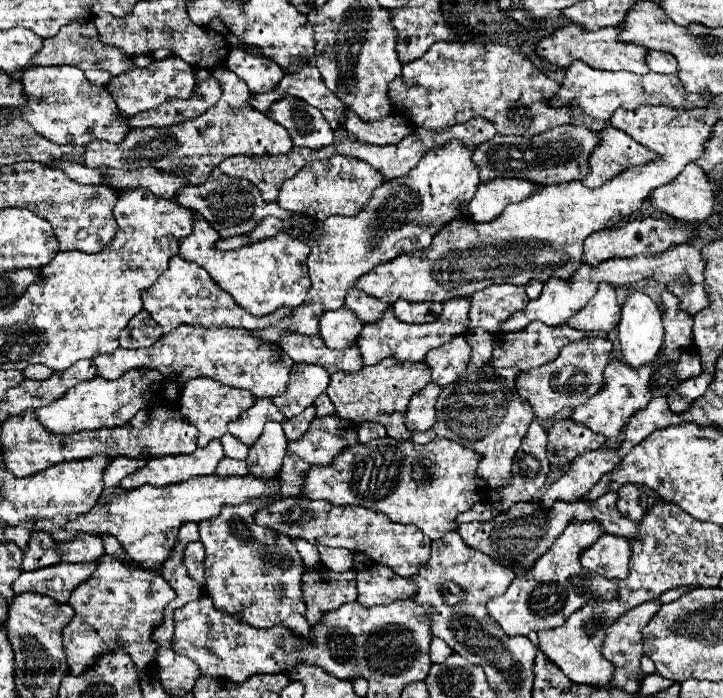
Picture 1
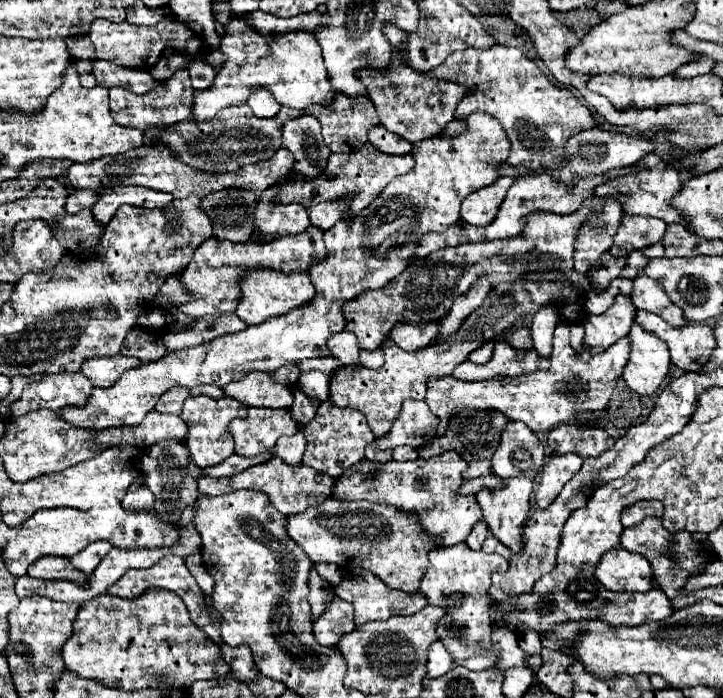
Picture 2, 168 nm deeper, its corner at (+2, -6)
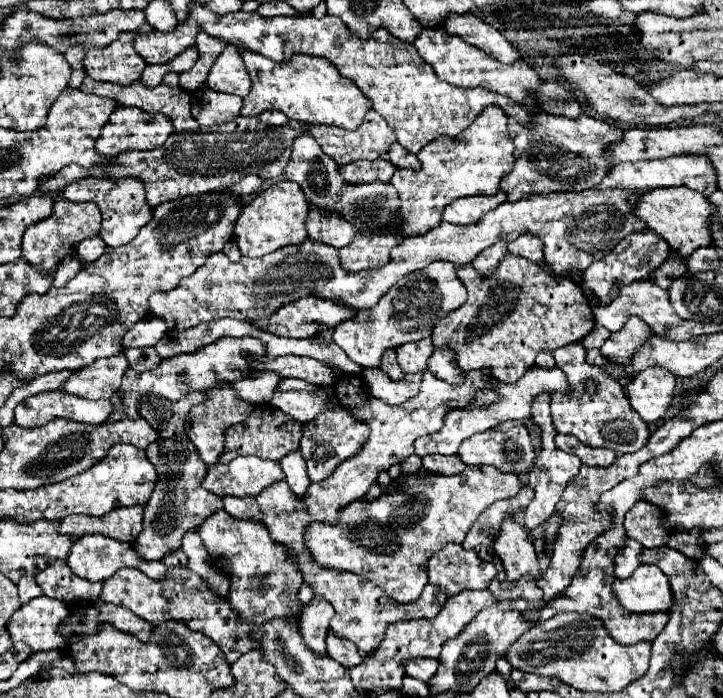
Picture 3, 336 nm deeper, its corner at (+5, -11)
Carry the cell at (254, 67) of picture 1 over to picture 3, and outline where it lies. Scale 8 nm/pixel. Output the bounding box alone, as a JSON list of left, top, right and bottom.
[260,111,288,125]

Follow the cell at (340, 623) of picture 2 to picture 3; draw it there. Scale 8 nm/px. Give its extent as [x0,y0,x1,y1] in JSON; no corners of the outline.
[326,633,362,669]

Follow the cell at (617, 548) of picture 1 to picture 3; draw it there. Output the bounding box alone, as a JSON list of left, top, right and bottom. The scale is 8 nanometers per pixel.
[614,565,674,613]

